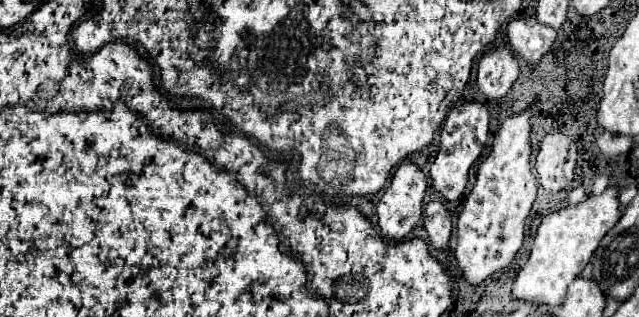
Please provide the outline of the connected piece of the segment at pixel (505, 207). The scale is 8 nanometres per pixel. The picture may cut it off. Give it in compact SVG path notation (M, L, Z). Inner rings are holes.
M531 111L513 115L501 125L489 157L479 165L477 183L465 199L457 221L455 259L467 285L477 287L489 275L505 269L517 255L525 237L525 219L537 197L537 181L531 173Z

